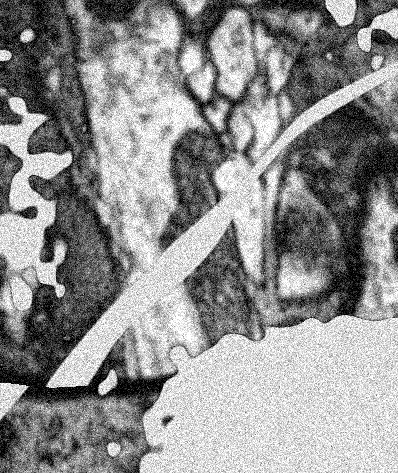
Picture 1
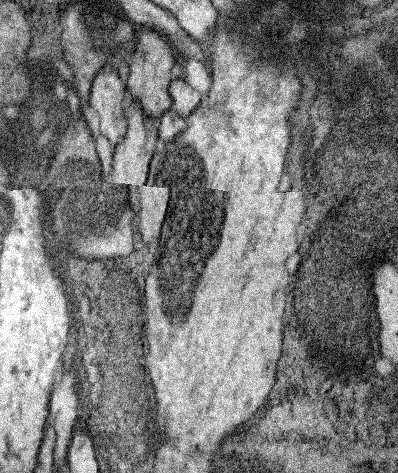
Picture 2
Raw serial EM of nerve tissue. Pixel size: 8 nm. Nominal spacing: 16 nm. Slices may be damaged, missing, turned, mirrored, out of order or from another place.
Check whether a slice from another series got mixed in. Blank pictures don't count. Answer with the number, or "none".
none

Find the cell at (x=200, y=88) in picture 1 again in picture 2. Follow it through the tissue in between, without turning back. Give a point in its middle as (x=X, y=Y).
(x=186, y=100)

